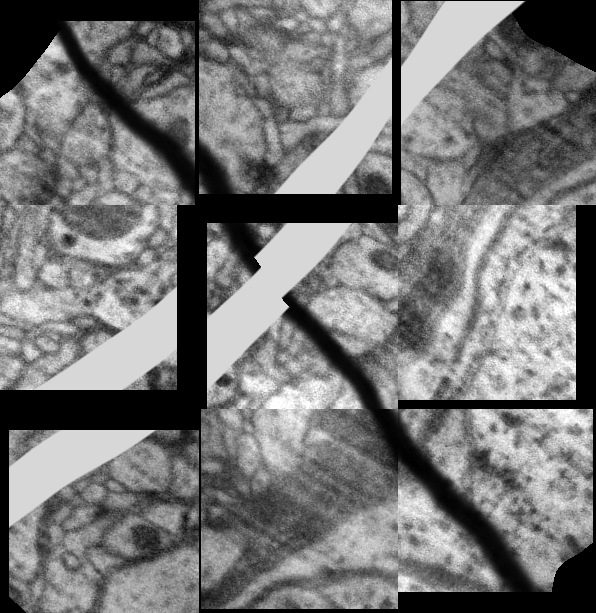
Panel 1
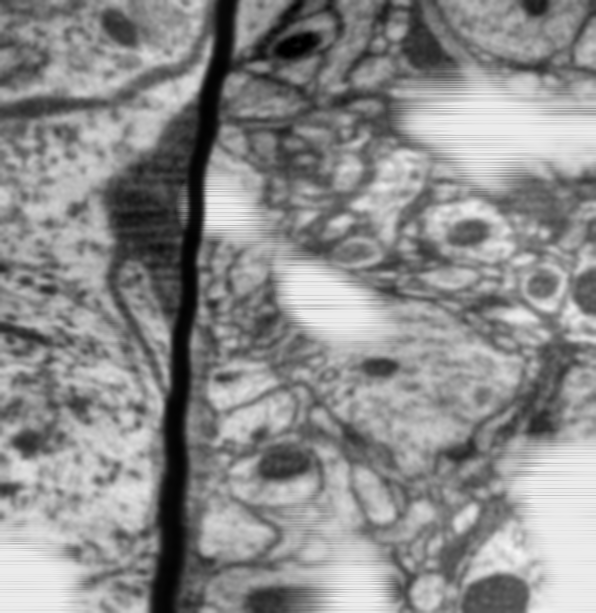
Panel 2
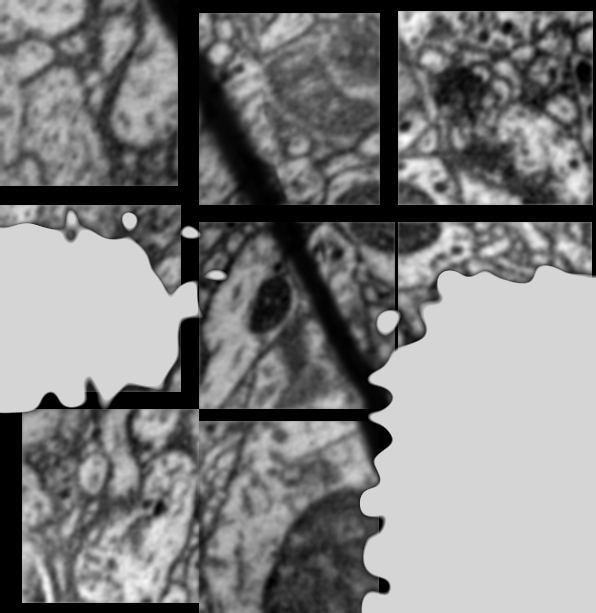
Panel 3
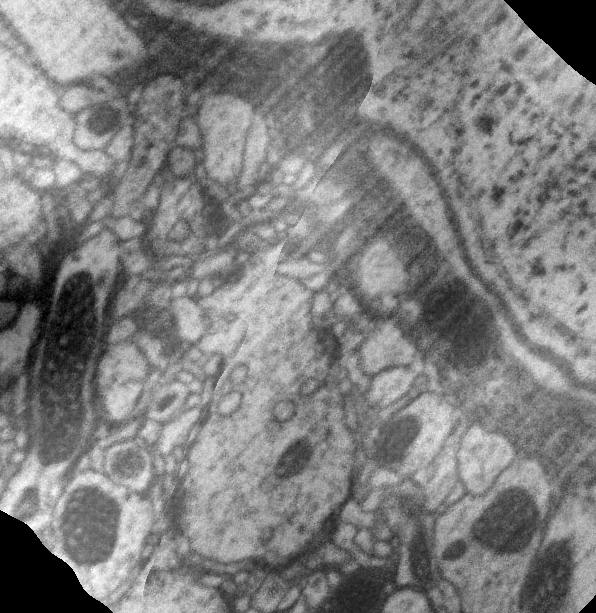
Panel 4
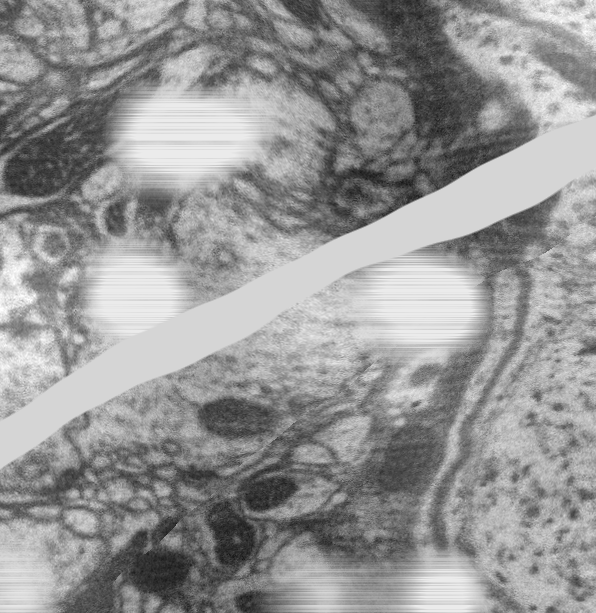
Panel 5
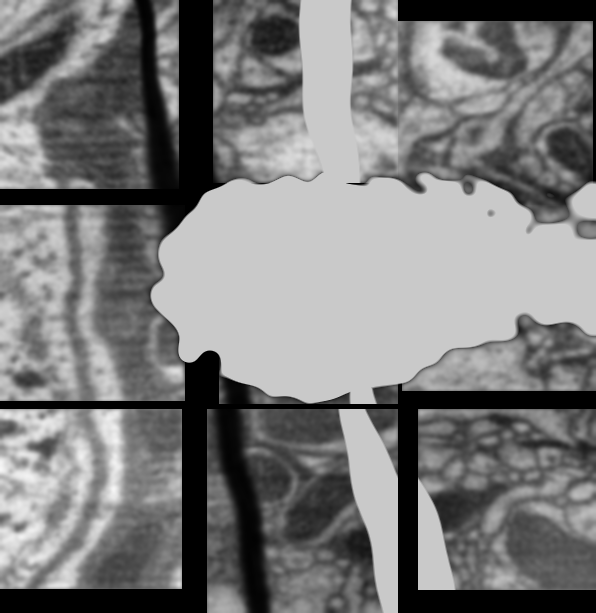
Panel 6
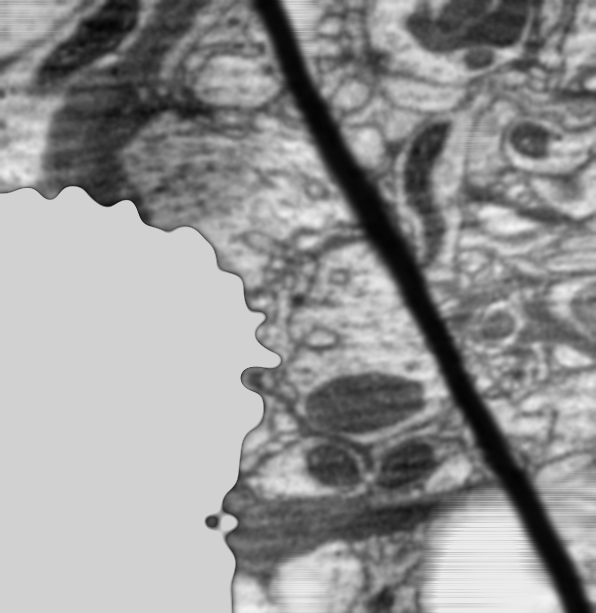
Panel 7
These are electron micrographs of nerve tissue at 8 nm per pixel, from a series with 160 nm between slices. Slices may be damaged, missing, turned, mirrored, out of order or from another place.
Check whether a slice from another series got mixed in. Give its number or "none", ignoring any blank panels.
3

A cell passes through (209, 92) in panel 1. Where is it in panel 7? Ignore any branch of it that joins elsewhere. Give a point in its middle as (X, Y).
(375, 384)

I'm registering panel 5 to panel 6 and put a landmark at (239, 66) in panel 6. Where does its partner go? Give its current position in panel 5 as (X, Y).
(336, 55)

